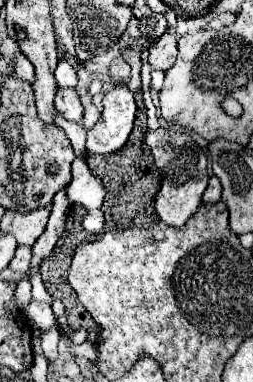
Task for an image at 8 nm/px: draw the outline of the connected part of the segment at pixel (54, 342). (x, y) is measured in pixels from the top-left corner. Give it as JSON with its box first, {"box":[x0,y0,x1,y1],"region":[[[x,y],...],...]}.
{"box":[41,334,59,360],"region":[[[43,334],[43,340],[41,340],[41,348],[43,348],[43,354],[47,356],[47,360],[55,360],[58,356],[58,343],[59,334]]]}

